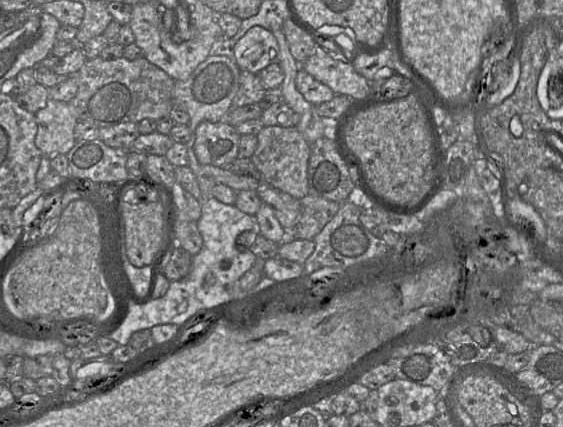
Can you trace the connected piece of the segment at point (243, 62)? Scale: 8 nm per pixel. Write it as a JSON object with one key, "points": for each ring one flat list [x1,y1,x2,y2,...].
{"points":[[261,26,251,27,234,46,235,63,240,70,258,73,278,62,279,46,271,31]]}

